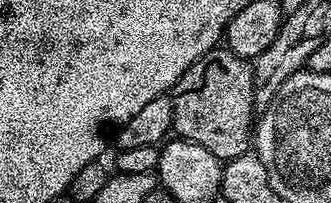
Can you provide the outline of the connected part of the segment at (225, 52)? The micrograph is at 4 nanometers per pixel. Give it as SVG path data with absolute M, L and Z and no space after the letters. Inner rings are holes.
M226 46L210 48L201 59L193 62L193 66L189 66L189 70L185 70L185 74L181 74L169 95L173 106L171 126L176 137L193 142L197 146L205 146L205 150L209 150L209 154L213 154L221 162L248 155L253 144L253 125L257 120L255 74L250 63L234 56Z

